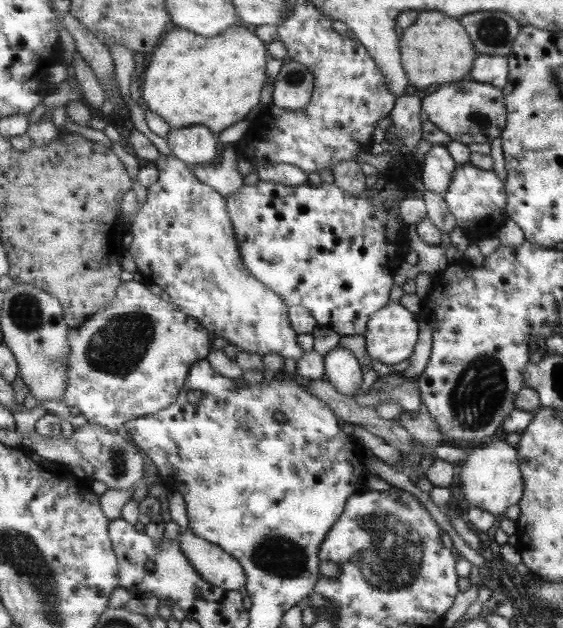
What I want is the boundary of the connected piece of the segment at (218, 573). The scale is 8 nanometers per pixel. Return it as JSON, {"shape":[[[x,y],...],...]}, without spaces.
{"shape":[[[190,528],[180,531],[178,538],[187,560],[210,585],[227,591],[240,591],[247,587],[243,566],[230,553],[223,552],[219,545],[196,536]]]}

